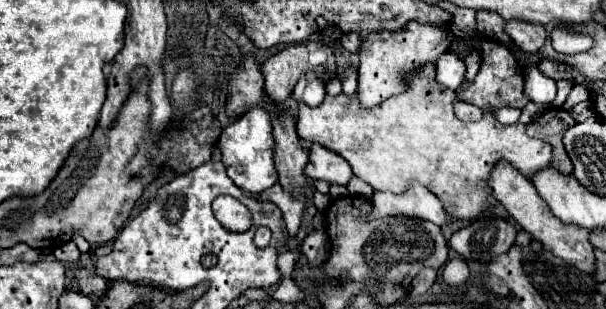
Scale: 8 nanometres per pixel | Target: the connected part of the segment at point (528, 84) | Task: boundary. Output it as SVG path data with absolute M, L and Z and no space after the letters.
M529 66L525 74L525 94L529 96L531 102L549 106L557 94L555 80L551 80L549 76L543 76L539 66Z

